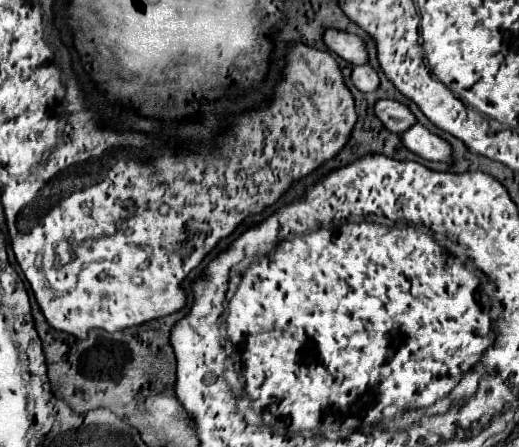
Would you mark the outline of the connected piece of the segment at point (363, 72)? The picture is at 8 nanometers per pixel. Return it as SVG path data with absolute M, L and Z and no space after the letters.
M358 65L352 69L352 83L360 89L360 91L374 91L378 89L378 75L370 65Z

